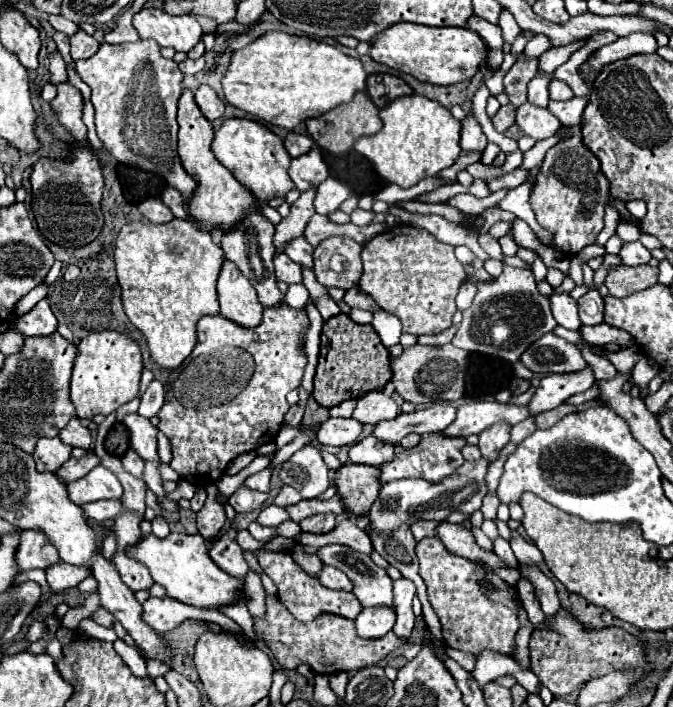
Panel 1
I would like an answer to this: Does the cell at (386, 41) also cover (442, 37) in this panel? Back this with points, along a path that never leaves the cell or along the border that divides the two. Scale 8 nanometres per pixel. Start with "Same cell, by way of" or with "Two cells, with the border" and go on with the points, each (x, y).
Same cell, by way of (417, 50)

